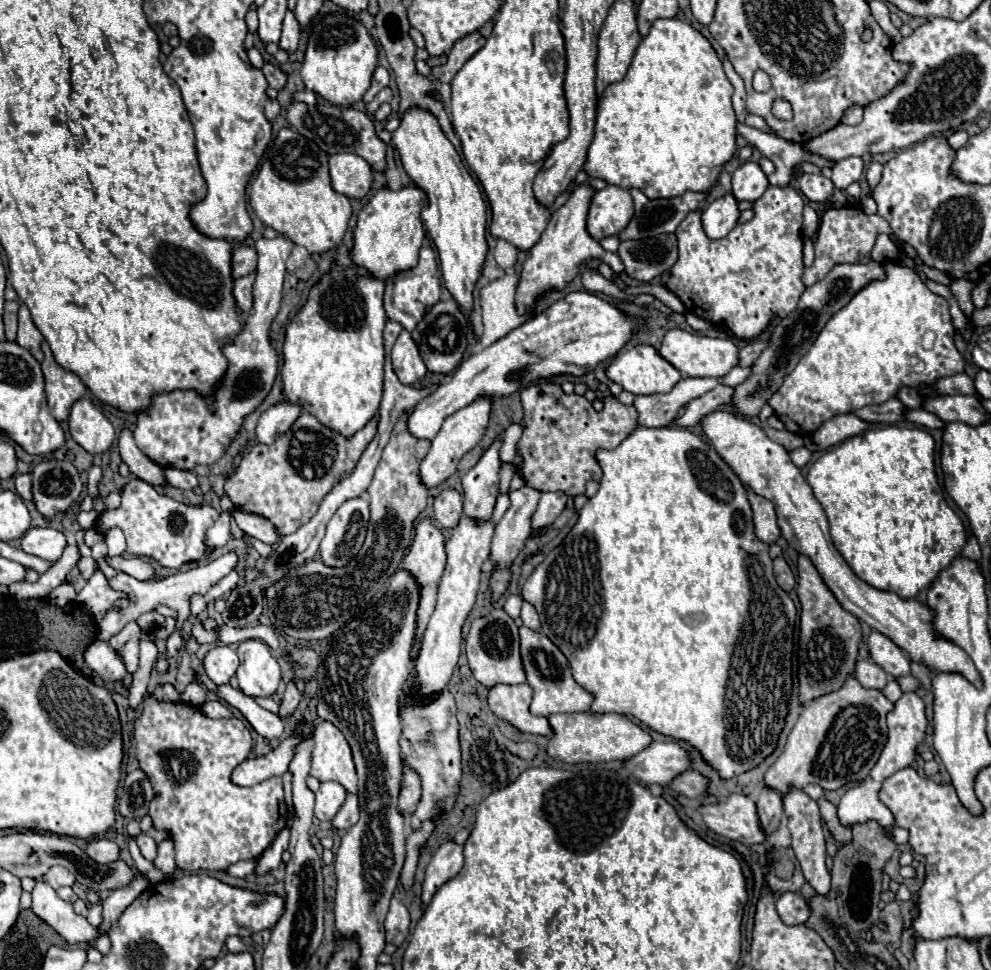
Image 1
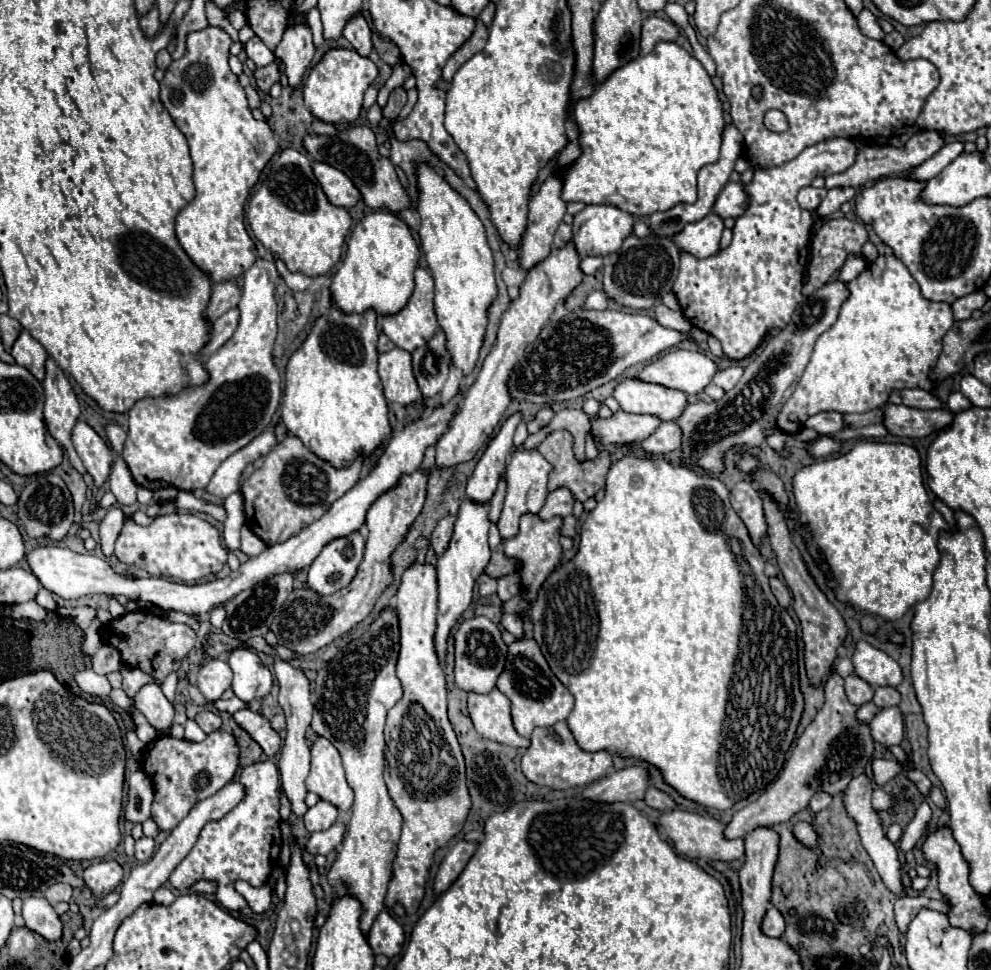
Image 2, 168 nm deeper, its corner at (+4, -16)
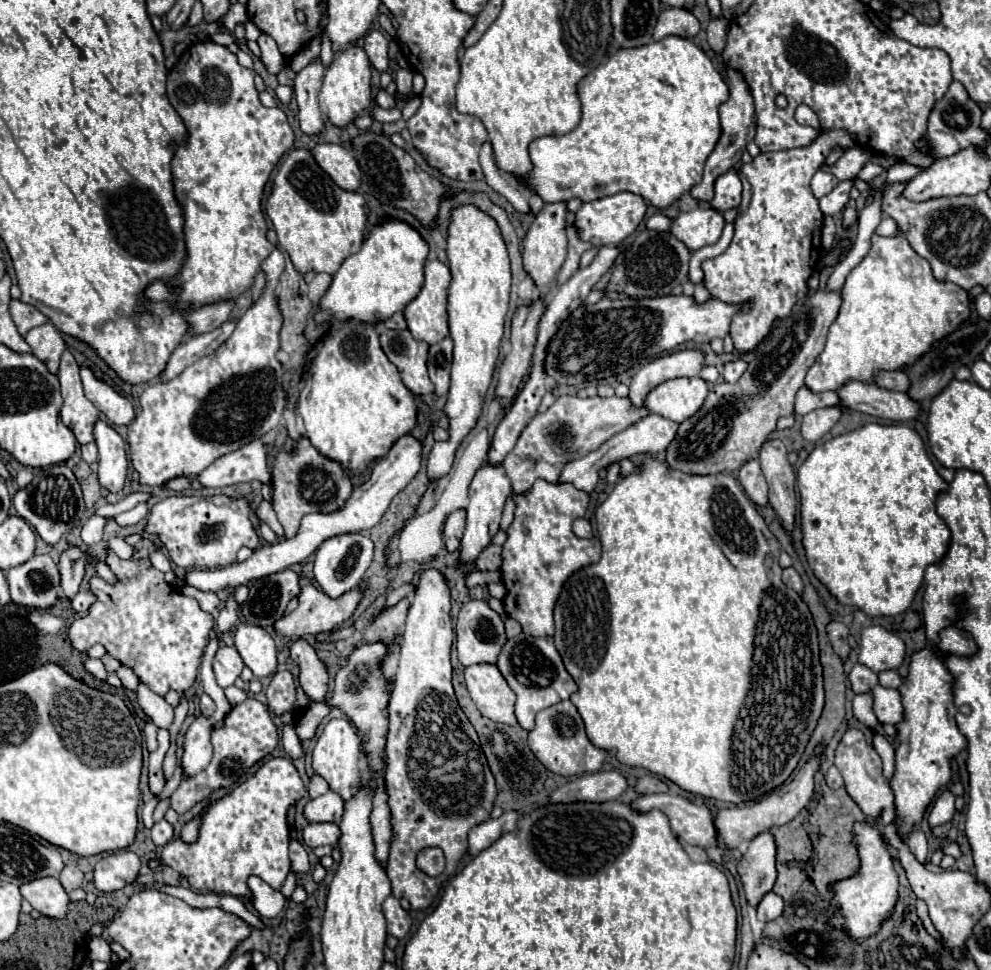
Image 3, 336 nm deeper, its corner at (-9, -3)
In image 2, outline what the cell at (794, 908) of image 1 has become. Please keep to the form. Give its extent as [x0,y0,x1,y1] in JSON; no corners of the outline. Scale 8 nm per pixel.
[761,908,785,938]

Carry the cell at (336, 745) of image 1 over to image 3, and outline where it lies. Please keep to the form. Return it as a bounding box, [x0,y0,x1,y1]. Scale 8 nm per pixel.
[312,717,360,801]

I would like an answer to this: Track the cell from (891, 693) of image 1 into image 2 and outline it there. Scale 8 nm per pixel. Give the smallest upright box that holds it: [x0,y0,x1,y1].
[857,702,879,724]

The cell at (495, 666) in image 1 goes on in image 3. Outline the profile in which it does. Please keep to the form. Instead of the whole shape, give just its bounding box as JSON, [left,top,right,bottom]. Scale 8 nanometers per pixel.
[456,601,508,667]

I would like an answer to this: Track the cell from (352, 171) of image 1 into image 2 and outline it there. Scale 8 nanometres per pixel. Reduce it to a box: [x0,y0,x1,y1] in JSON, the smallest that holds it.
[313,162,361,208]

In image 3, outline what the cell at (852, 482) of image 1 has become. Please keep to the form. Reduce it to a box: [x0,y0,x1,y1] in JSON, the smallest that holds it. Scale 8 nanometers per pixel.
[798,423,952,615]

